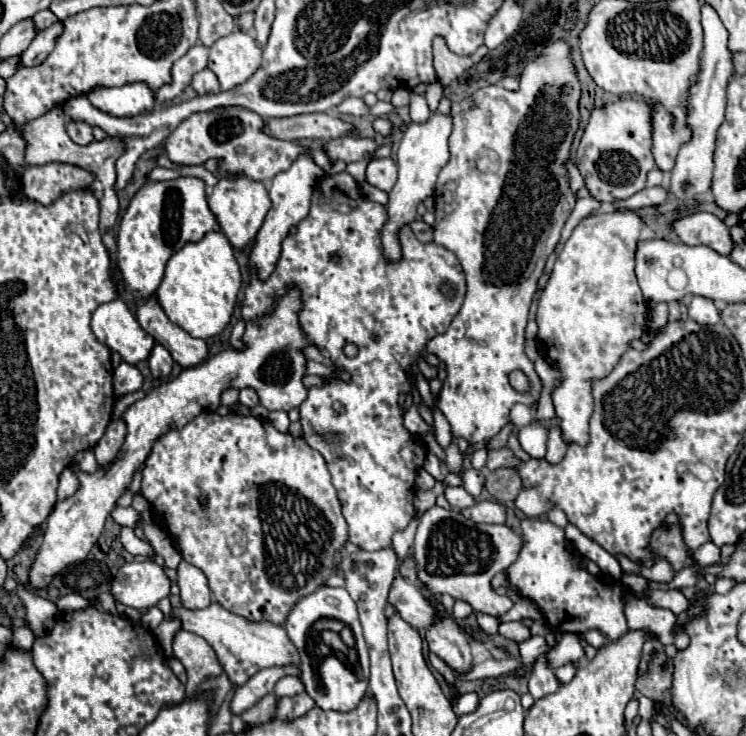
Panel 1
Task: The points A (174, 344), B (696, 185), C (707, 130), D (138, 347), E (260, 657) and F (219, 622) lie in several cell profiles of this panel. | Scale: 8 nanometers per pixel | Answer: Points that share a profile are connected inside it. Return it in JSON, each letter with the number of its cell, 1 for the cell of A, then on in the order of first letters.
{"A":1,"B":2,"C":2,"D":3,"E":4,"F":4}

